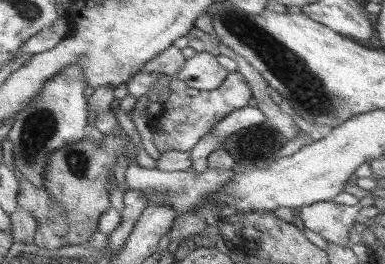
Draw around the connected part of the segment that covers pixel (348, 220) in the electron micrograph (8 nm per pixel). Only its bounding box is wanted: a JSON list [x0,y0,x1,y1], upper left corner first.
[298,201,360,247]

